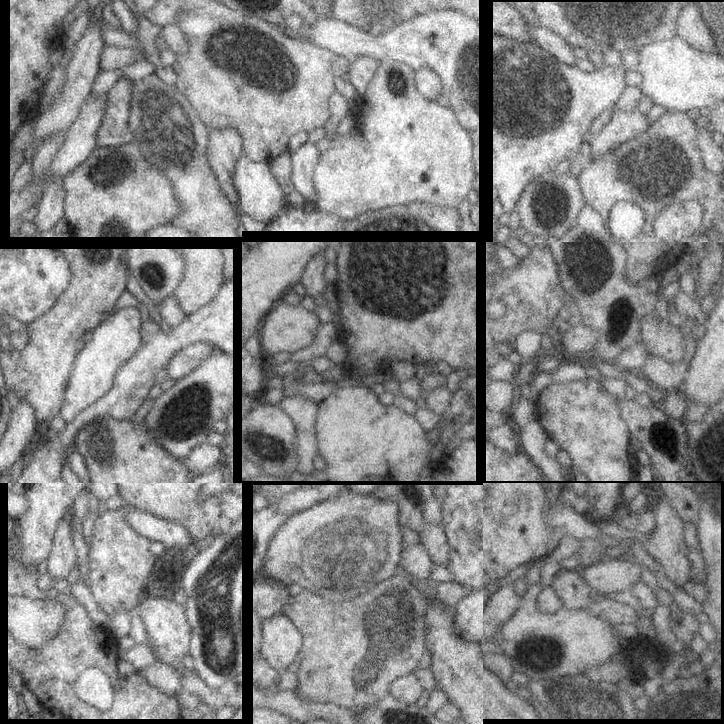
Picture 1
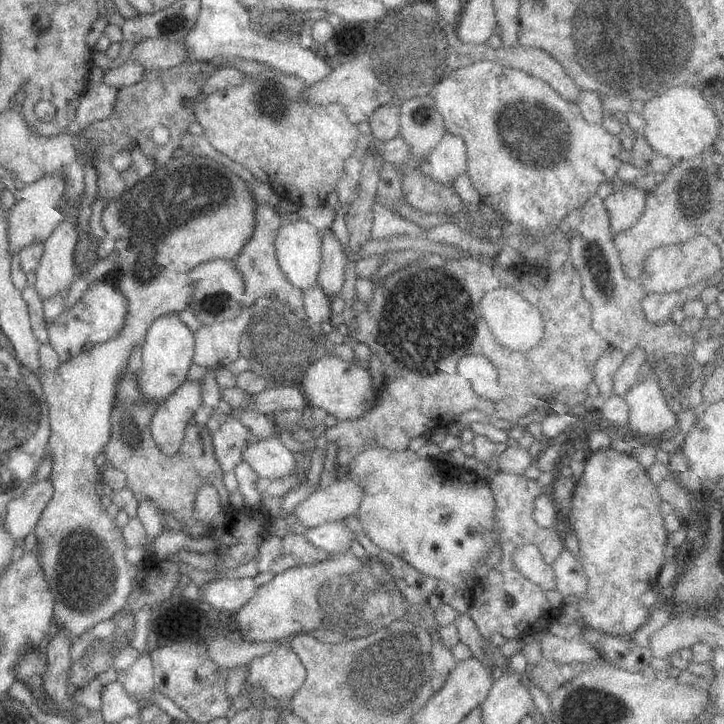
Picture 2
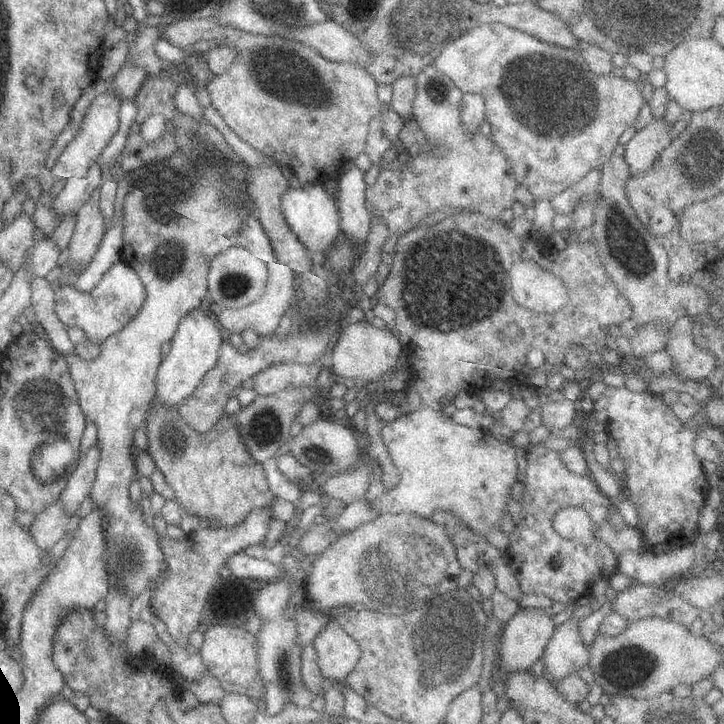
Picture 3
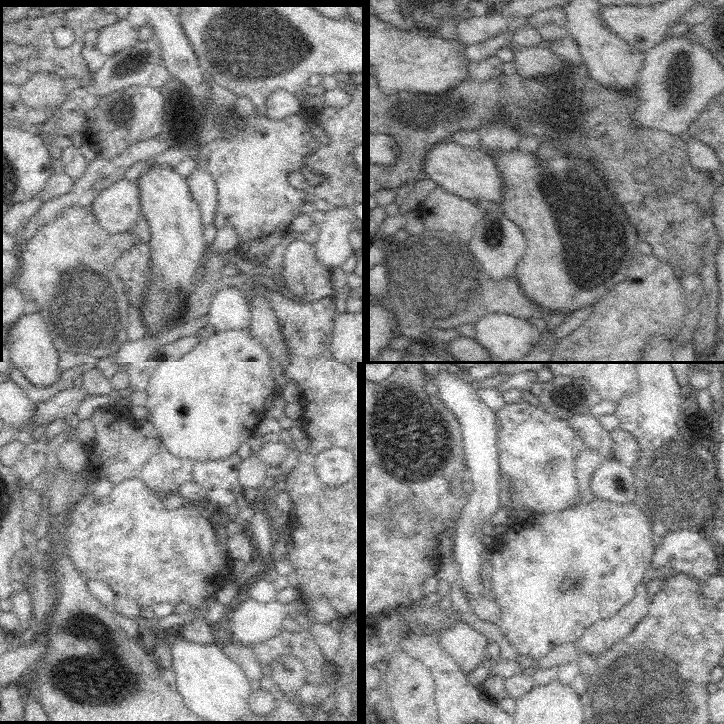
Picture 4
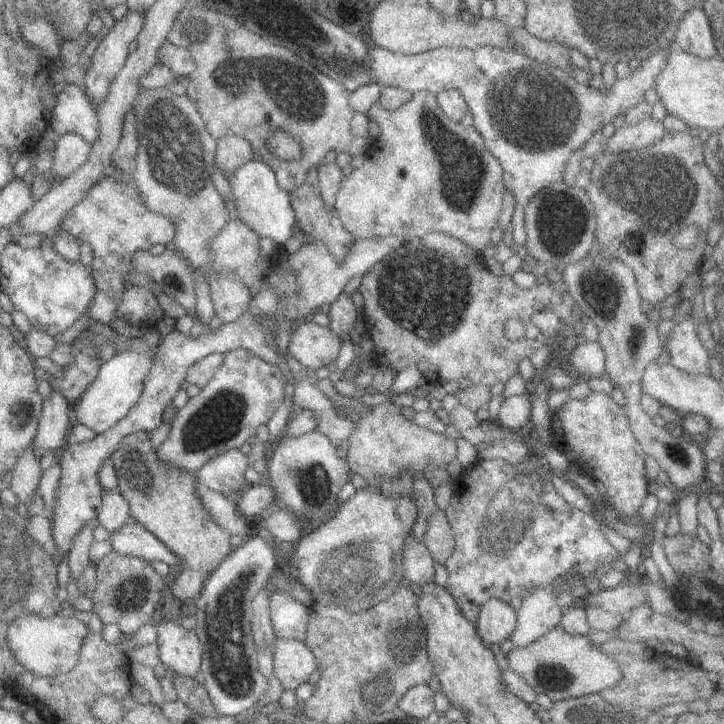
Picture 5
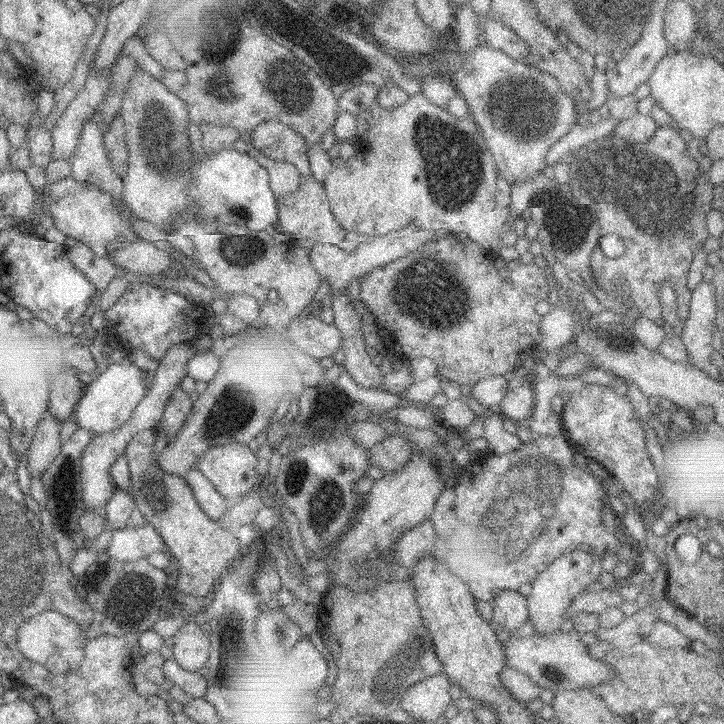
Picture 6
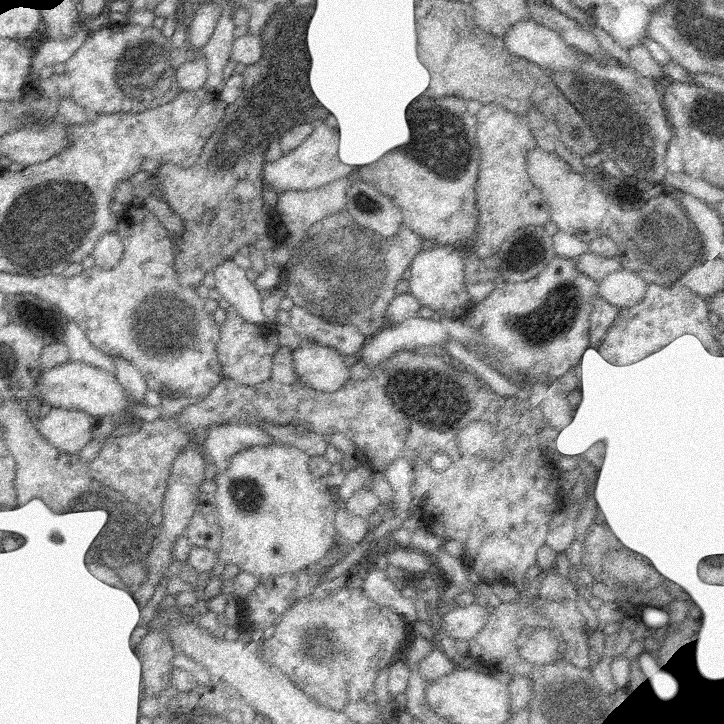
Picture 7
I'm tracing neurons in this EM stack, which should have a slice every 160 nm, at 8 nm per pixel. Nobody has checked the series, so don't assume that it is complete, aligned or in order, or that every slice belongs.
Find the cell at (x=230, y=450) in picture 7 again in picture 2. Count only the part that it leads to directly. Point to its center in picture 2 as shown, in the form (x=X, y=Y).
(x=335, y=537)

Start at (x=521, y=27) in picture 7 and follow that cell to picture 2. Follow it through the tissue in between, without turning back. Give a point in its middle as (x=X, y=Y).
(x=222, y=28)

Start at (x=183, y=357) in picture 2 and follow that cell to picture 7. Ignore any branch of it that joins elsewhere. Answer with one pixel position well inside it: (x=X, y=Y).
(x=327, y=155)

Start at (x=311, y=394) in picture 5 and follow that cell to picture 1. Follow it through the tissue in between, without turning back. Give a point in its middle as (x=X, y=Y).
(x=303, y=412)

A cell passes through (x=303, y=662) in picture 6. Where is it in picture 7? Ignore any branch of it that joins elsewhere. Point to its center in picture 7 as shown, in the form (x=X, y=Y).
(x=69, y=431)

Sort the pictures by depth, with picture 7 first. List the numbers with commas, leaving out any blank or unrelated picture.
7, 4, 2, 3, 1, 5, 6

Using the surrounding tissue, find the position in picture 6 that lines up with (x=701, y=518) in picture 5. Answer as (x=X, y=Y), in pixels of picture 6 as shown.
(x=709, y=517)

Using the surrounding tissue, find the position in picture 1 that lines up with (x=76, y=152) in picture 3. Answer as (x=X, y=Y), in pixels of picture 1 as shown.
(x=43, y=131)

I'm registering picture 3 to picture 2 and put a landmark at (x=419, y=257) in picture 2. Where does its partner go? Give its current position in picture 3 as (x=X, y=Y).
(x=441, y=225)

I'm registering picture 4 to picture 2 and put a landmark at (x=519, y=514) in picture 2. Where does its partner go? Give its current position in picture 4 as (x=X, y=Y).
(x=204, y=469)

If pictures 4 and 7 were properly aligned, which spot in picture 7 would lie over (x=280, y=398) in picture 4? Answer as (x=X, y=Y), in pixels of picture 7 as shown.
(x=327, y=456)

